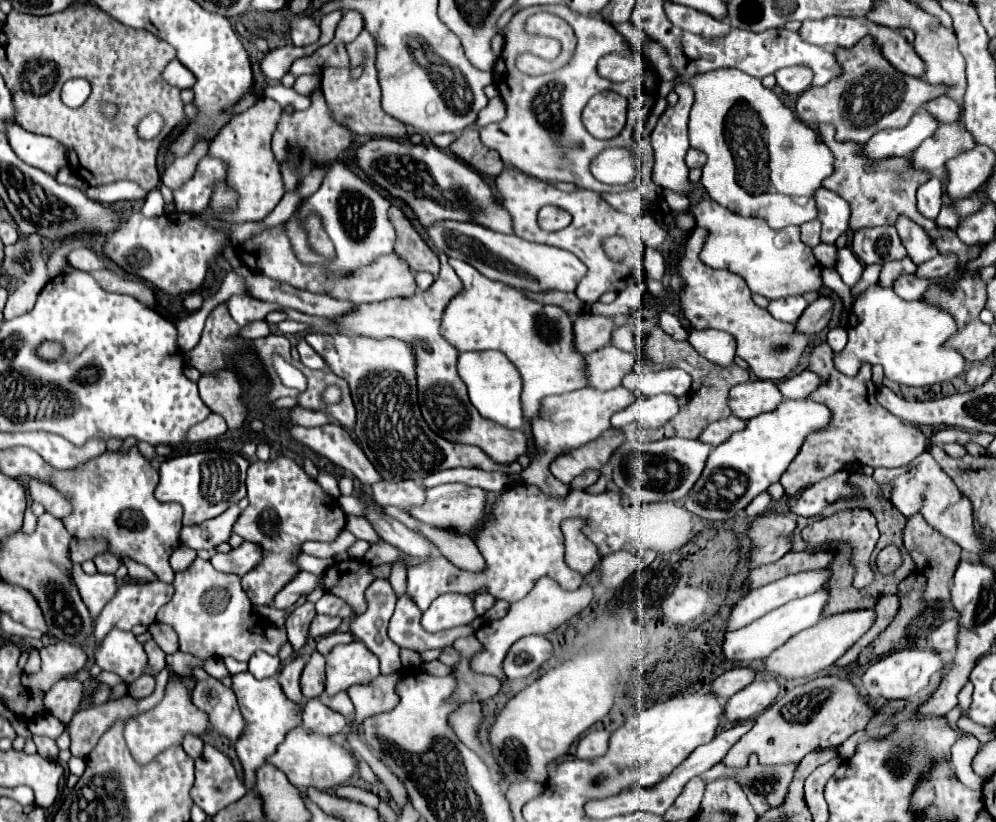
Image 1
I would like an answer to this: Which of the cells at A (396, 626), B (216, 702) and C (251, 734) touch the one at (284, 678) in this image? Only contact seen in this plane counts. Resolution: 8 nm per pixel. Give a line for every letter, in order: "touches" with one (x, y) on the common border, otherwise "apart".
A: apart
B: apart
C: touches (285, 694)

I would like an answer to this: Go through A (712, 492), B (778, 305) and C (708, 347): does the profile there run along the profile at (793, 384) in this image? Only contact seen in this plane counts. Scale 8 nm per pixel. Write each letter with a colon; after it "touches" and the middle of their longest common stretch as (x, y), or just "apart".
A: touches (794, 399)
B: apart
C: apart

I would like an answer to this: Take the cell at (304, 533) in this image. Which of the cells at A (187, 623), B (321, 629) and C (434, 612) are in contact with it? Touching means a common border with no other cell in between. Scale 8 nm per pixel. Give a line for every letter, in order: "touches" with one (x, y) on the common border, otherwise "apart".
A: touches (246, 593)
B: apart
C: apart

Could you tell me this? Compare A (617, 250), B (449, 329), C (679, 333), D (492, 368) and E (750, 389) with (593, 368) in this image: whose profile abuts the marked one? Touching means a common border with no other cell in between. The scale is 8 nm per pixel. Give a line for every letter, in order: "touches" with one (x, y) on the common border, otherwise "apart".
A: apart
B: touches (584, 371)
C: apart
D: apart
E: apart

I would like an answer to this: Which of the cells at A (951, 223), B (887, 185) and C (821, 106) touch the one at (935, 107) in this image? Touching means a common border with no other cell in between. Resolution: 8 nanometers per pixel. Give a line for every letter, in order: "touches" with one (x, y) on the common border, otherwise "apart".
A: apart
B: apart
C: touches (933, 99)

